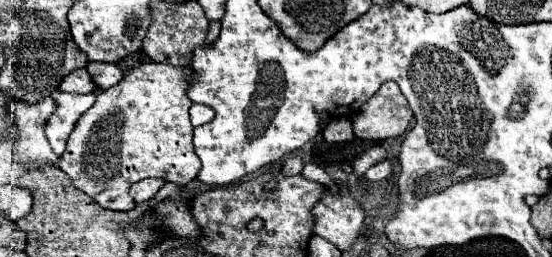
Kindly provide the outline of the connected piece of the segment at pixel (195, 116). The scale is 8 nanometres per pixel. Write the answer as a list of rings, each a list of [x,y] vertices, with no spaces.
[[[194,104],[190,108],[190,118],[192,118],[192,124],[194,126],[200,126],[200,124],[206,124],[214,118],[214,110],[206,104]]]

